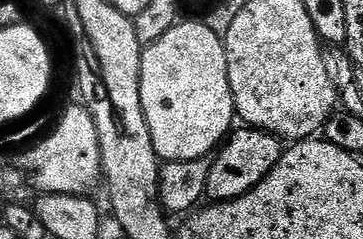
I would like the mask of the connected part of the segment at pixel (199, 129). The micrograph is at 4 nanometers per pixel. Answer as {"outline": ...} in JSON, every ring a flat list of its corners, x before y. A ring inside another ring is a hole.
{"outline":[[180,20,172,30,165,32,165,36,161,36,161,40,146,47,142,55,139,69,141,108,149,124,149,136,153,136,156,156,163,162,184,162,208,157,230,135,237,118,233,92,229,88,227,48,224,39,209,32,206,21]]}

